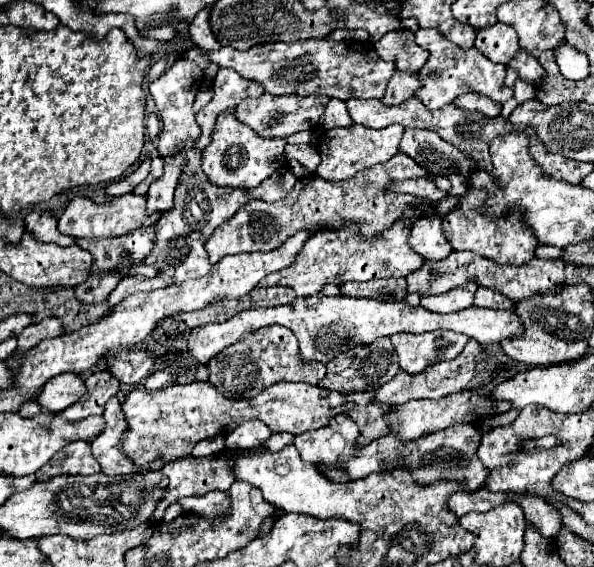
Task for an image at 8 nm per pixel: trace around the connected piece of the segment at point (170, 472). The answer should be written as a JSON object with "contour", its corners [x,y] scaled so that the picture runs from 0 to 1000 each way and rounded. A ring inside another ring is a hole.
{"contour":[[[318,802],[288,813],[274,824],[274,838],[285,841],[285,869],[278,869],[278,877],[271,880],[274,887],[264,891],[264,901],[254,912],[258,922],[271,919],[274,901],[298,880],[318,873],[345,873],[362,862],[382,866],[392,852],[392,841],[386,841],[379,827],[365,827],[365,820],[359,820],[359,806],[335,810]]]}

